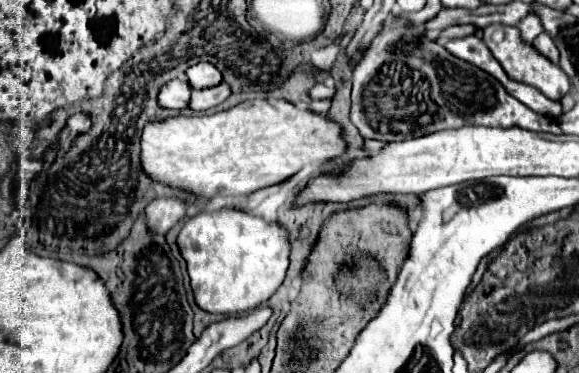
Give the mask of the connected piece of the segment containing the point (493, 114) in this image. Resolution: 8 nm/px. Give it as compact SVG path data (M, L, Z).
M391 18L385 24L377 46L369 48L367 56L359 60L359 68L355 68L353 72L349 118L363 138L397 142L471 124L499 128L519 126L531 132L563 134L559 122L547 116L561 116L561 102L543 96L533 86L511 80L501 64L495 60L495 56L489 52L489 48L483 44L483 40L479 40L477 36L471 34L447 40L445 48L453 56L436 42L423 41L415 44L415 40L423 40L415 28L405 28Z

